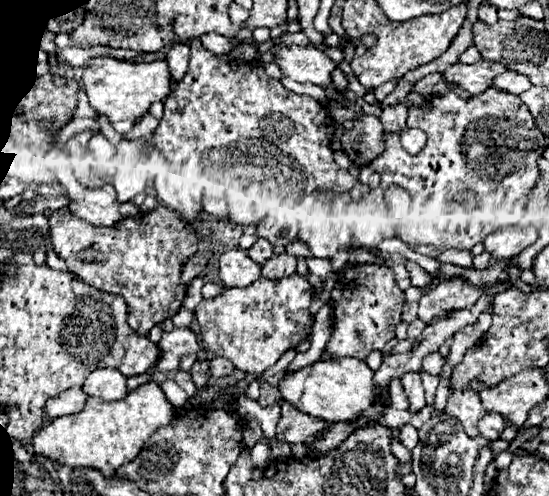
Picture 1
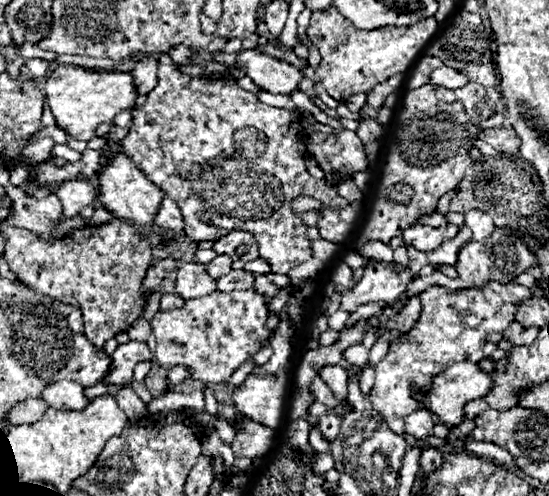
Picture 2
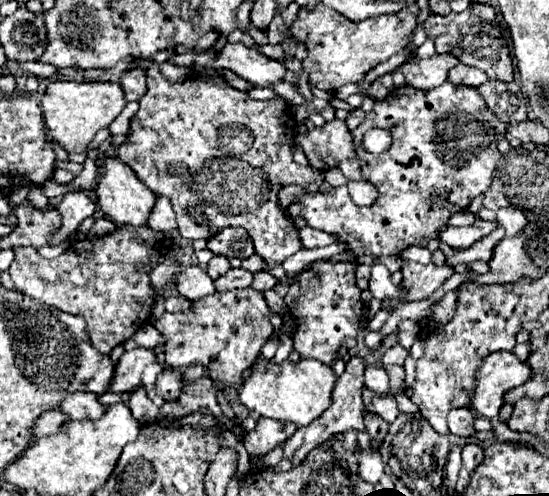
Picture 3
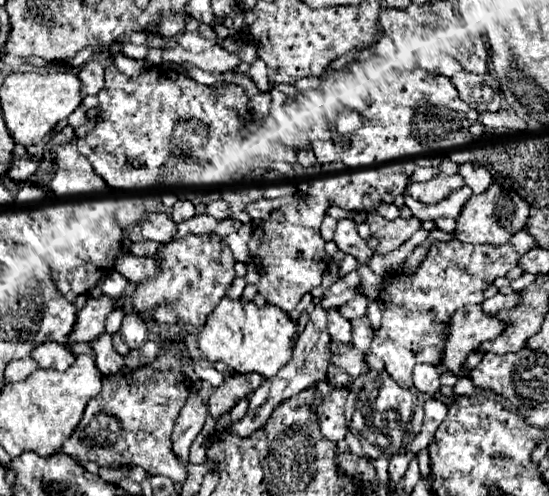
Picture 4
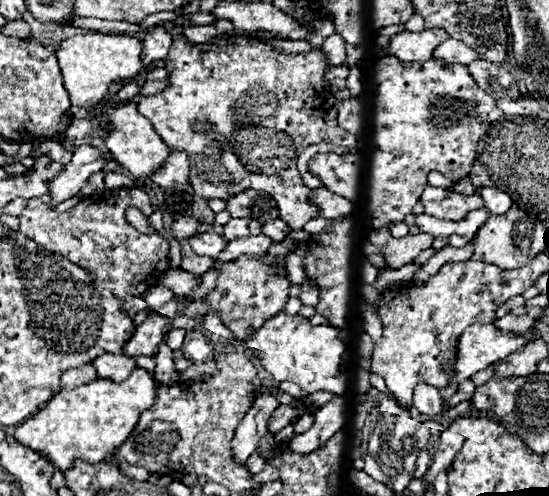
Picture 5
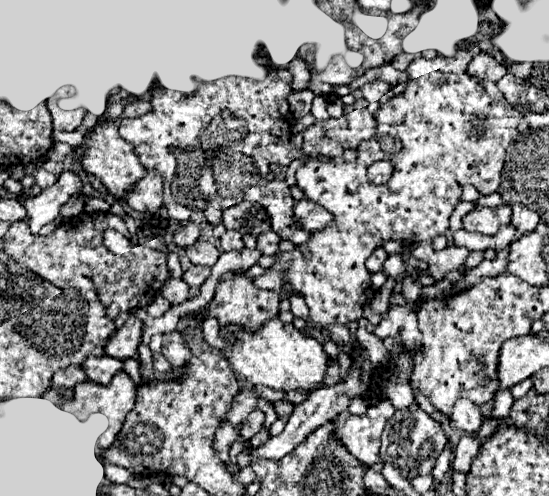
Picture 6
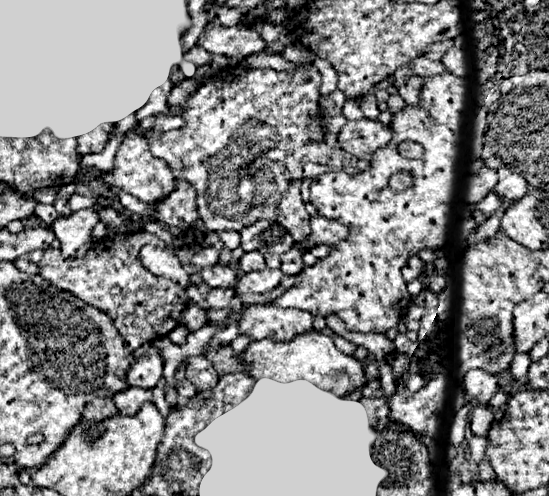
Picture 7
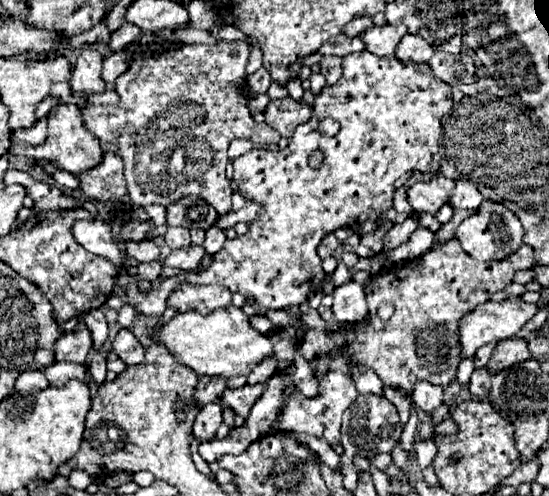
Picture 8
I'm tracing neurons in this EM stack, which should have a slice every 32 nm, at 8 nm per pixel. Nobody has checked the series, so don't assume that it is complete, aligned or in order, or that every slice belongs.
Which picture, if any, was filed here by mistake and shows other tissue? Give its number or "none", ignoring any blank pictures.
none

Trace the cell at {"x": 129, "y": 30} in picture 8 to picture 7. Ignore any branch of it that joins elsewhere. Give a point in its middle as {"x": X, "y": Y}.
{"x": 198, "y": 57}

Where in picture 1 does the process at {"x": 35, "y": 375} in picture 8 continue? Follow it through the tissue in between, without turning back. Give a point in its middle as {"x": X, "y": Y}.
{"x": 72, "y": 401}

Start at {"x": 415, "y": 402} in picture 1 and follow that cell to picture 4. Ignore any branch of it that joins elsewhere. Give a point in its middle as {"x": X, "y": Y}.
{"x": 340, "y": 329}

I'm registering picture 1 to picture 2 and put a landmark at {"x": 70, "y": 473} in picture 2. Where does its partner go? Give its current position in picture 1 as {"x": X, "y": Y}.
{"x": 115, "y": 462}

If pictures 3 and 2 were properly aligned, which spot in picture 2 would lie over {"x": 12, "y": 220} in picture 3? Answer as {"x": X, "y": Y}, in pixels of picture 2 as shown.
{"x": 6, "y": 203}

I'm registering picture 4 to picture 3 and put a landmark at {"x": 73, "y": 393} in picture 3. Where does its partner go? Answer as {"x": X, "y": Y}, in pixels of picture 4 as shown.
{"x": 39, "y": 342}

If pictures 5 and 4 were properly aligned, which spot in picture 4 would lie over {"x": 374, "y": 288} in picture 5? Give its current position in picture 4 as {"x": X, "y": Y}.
{"x": 371, "y": 271}

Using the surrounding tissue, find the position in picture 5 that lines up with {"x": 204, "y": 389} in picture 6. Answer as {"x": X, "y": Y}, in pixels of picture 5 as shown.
{"x": 226, "y": 387}

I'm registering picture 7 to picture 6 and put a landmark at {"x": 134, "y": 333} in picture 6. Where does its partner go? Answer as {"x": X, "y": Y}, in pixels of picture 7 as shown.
{"x": 157, "y": 361}

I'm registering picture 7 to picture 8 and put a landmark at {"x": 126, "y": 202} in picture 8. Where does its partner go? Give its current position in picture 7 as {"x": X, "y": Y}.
{"x": 197, "y": 228}

